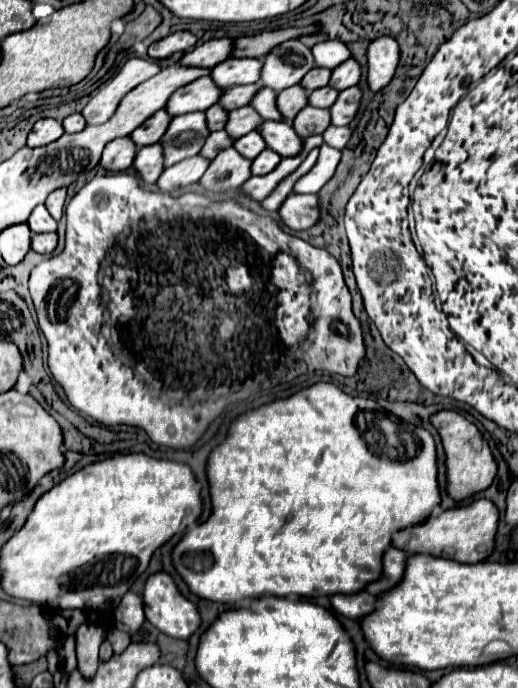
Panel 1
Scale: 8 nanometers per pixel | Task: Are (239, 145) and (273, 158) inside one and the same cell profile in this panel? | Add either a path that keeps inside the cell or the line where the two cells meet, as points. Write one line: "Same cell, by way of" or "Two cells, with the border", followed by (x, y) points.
Two cells, with the border (251, 161), (258, 154), (260, 154), (262, 150), (265, 150), (267, 147)

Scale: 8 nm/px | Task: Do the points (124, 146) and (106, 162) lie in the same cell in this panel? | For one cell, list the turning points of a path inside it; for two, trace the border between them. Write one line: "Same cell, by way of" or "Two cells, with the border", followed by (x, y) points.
Same cell, by way of (113, 150)

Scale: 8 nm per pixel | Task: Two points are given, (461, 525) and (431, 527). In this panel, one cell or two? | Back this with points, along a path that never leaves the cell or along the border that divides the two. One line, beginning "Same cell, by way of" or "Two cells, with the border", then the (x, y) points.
Same cell, by way of (446, 521)

